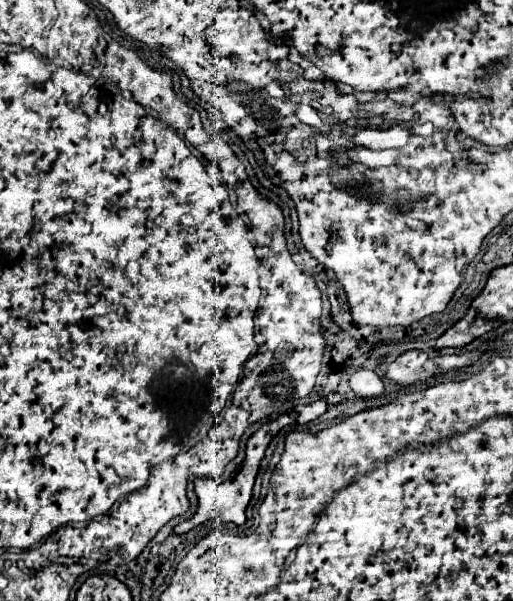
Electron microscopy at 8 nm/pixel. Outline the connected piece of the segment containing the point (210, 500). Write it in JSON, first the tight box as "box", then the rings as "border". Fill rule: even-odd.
{"box":[175,420,281,534],"border":[[[277,420],[277,422],[271,422],[271,424],[263,424],[263,426],[247,440],[247,448],[245,448],[247,456],[245,456],[245,460],[243,460],[243,464],[241,464],[241,470],[237,472],[237,476],[234,478],[223,480],[223,482],[221,482],[221,480],[213,480],[213,478],[195,479],[194,491],[198,498],[199,505],[197,512],[195,512],[193,518],[189,518],[189,520],[177,524],[177,526],[175,526],[175,534],[185,534],[185,532],[189,532],[191,528],[195,528],[195,526],[199,526],[199,524],[203,524],[203,522],[207,522],[207,520],[211,520],[211,518],[219,518],[221,522],[231,522],[231,524],[237,524],[237,526],[245,524],[245,520],[247,520],[247,518],[245,518],[245,508],[247,508],[247,504],[249,504],[249,500],[251,500],[251,490],[253,490],[255,474],[257,474],[257,470],[259,470],[259,462],[261,462],[261,458],[263,458],[263,454],[265,454],[267,444],[271,442],[271,438],[273,438],[279,430],[281,430],[279,420]]]}

